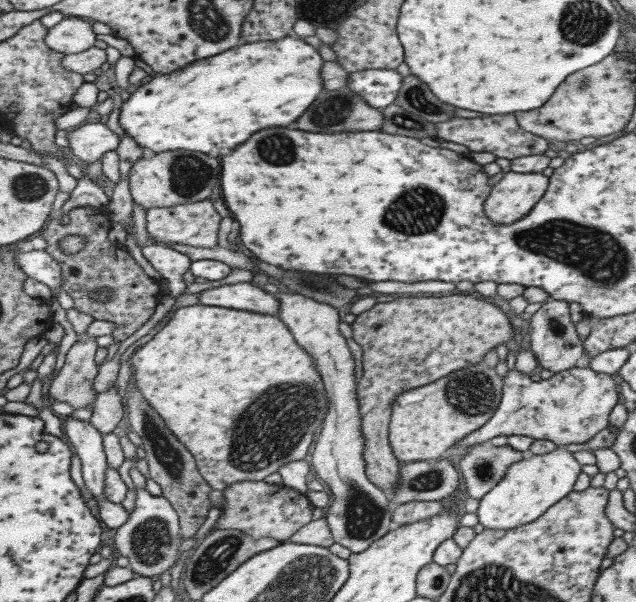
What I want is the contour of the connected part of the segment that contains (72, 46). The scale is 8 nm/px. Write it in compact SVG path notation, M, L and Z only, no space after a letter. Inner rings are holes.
M64 17L58 24L47 29L43 41L50 50L67 55L88 50L96 39L87 21L79 17Z

